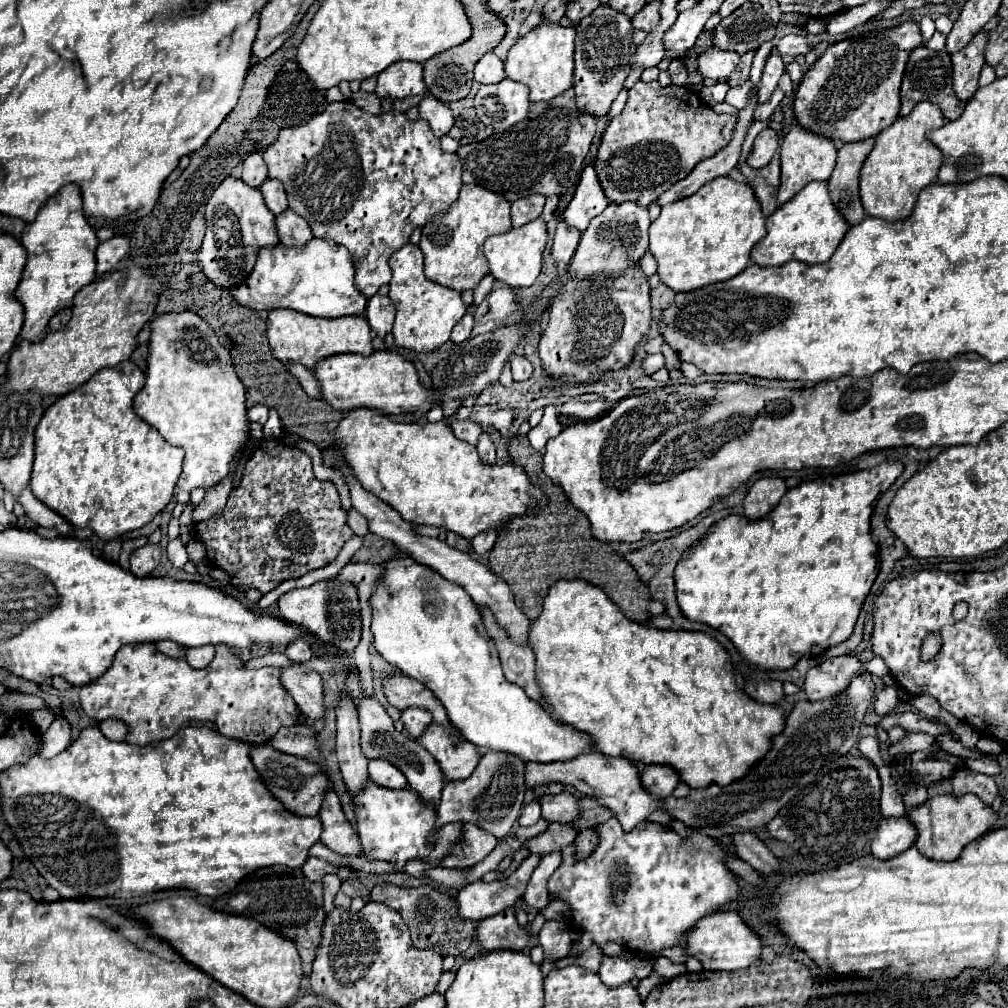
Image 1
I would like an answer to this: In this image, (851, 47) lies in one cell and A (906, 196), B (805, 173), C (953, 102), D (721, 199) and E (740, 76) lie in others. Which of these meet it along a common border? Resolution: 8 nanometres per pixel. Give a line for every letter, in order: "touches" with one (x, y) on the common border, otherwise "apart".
A: touches (886, 127)
B: touches (813, 132)
C: touches (902, 77)
D: apart
E: apart

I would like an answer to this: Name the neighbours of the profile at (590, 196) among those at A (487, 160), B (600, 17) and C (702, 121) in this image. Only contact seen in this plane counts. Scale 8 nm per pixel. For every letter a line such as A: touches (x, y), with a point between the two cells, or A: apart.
A: touches (580, 175)
B: apart
C: touches (600, 184)

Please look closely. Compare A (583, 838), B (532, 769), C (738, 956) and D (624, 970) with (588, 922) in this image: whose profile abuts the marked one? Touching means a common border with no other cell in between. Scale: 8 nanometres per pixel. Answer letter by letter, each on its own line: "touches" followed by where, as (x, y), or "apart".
A: touches (591, 850)
B: touches (624, 829)
C: touches (698, 922)
D: touches (644, 954)

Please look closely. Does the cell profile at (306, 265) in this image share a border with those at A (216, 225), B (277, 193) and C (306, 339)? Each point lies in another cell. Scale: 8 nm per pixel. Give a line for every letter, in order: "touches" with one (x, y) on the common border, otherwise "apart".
A: touches (253, 266)
B: apart
C: touches (314, 315)

